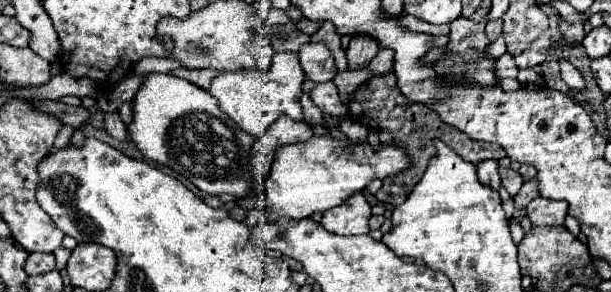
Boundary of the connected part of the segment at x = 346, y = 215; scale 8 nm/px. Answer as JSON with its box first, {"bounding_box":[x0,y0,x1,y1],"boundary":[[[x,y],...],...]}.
{"bounding_box":[322,193,370,235],"boundary":[[[362,193],[350,195],[340,207],[332,207],[332,211],[324,211],[322,225],[338,235],[362,235],[370,233],[370,203]]]}

